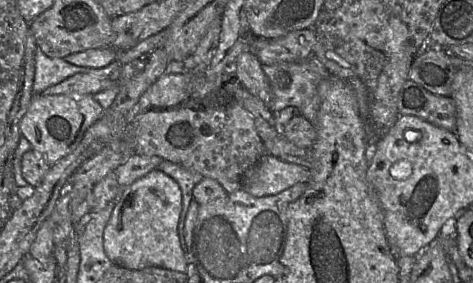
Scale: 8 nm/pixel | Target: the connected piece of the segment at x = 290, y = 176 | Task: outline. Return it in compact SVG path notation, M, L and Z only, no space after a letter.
M265 153L244 176L242 189L255 197L278 194L299 183L308 182L310 169L288 163Z

